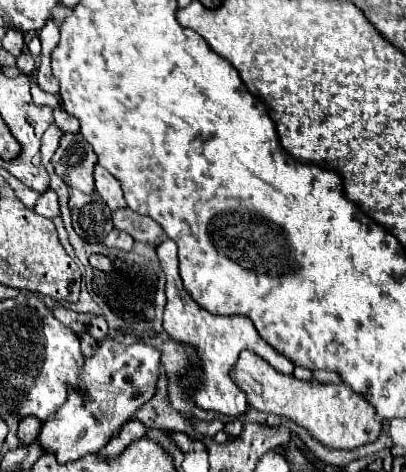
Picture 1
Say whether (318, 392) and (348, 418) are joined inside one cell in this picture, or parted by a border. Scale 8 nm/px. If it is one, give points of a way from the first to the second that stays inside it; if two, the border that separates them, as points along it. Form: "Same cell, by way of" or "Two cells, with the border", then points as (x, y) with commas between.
Same cell, by way of (331, 409)

